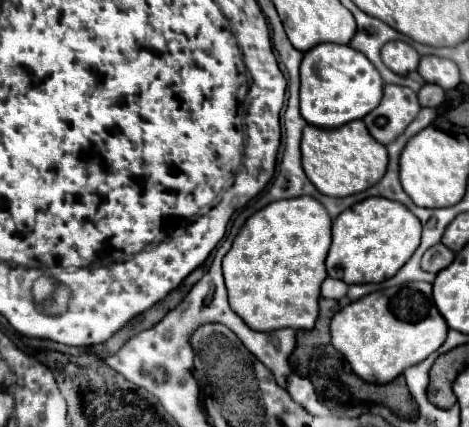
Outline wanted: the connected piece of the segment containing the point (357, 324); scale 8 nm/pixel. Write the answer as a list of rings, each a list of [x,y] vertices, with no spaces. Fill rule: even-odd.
[[[409,282],[397,288],[371,292],[345,308],[331,322],[331,344],[345,356],[353,372],[365,382],[387,384],[405,368],[423,362],[447,336],[447,322],[441,318],[429,282]]]

